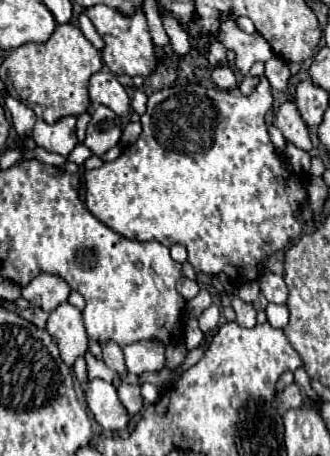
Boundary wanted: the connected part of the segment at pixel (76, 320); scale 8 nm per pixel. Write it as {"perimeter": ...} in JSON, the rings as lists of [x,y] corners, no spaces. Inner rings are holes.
{"perimeter":[[[61,303],[47,321],[47,333],[61,351],[61,359],[73,367],[75,359],[87,353],[89,337],[85,333],[81,311],[69,303]]]}

